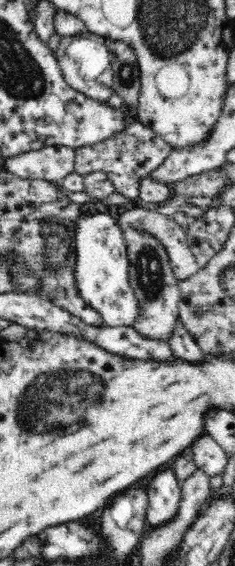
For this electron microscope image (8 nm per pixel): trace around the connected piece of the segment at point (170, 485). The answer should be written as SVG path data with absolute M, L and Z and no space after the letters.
M170 466L159 470L145 489L148 495L146 522L152 527L169 522L177 514L182 496L174 470Z

